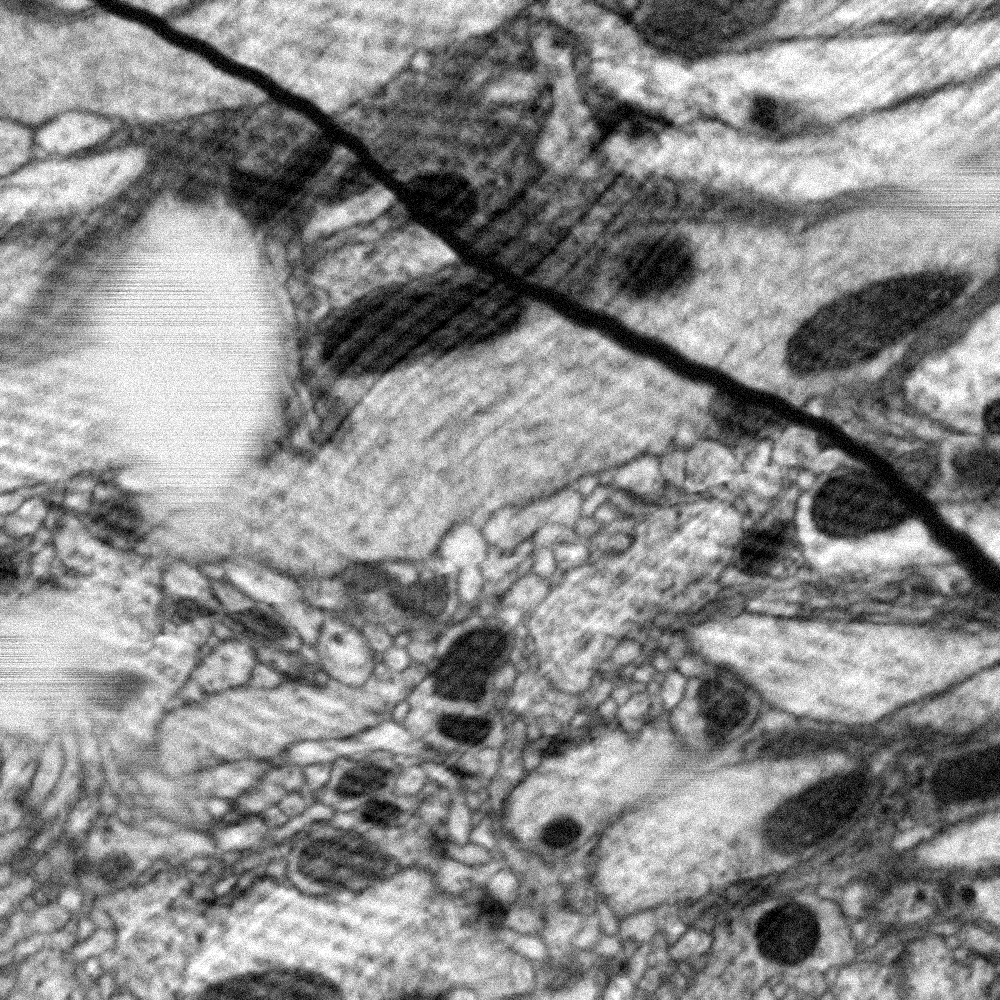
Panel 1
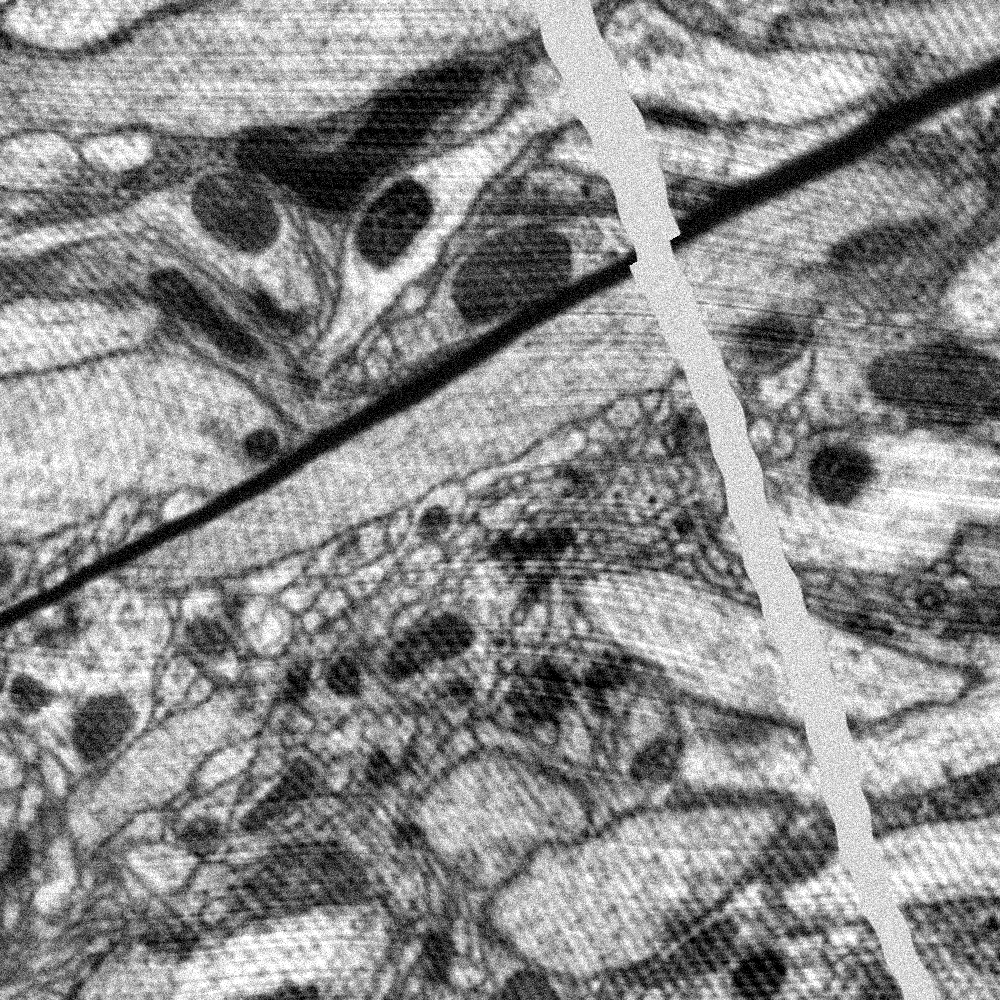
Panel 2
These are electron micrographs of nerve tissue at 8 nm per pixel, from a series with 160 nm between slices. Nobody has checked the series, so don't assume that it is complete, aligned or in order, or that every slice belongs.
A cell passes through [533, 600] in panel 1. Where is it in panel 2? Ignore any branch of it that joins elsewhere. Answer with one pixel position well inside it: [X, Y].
[420, 558]

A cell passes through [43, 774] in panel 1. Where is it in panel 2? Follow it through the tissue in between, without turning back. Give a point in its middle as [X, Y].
[31, 794]

